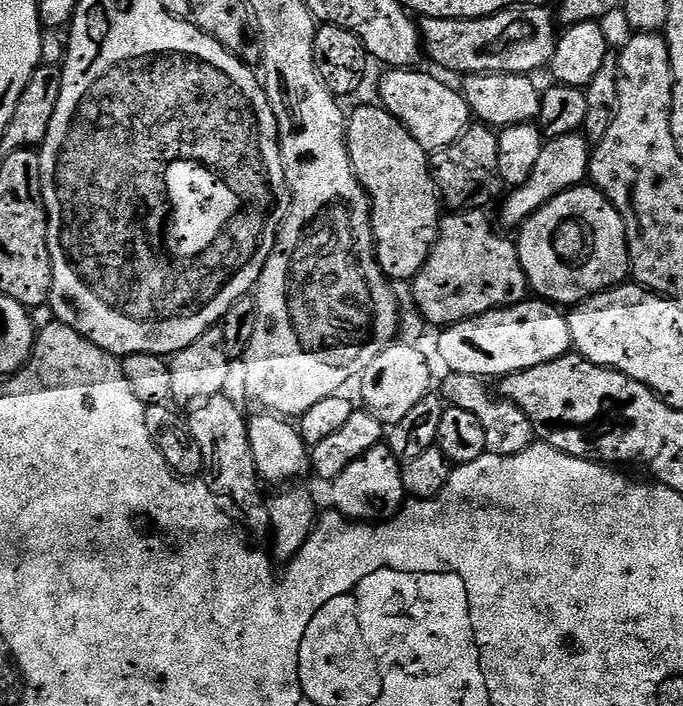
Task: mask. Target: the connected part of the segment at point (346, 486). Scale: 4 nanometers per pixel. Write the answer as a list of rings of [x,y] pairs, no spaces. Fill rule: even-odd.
[[[380,443],[377,448],[362,454],[336,480],[331,481],[332,504],[339,515],[357,522],[383,522],[393,520],[406,503],[406,493],[402,486],[402,464],[389,450],[387,443]]]

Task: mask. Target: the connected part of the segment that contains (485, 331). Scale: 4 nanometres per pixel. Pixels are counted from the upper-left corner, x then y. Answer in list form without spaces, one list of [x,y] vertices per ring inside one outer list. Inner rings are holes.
[[[529,298],[509,308],[496,308],[493,312],[449,324],[441,332],[444,333],[436,348],[445,369],[449,373],[481,378],[503,378],[554,362],[573,351],[567,315],[557,305],[539,298]]]

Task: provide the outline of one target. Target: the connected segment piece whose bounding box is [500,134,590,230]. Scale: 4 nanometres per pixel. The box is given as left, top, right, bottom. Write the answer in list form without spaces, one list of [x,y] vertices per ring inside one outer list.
[[[573,134],[554,138],[545,143],[542,154],[538,154],[538,166],[534,166],[532,176],[525,184],[511,189],[503,197],[504,205],[500,208],[500,220],[508,228],[519,229],[524,221],[529,220],[533,214],[546,202],[550,202],[558,194],[562,194],[571,188],[581,187],[584,180],[589,179],[590,164],[588,168],[589,141],[583,135]]]

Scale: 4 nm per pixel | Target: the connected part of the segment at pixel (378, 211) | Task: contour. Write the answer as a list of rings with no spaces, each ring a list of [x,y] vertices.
[[[375,103],[364,104],[346,120],[348,138],[348,157],[354,174],[372,201],[372,237],[376,243],[376,261],[389,281],[405,280],[411,282],[426,266],[432,248],[440,236],[442,201],[432,177],[429,153],[424,151],[412,135],[400,124],[397,116],[391,116],[388,109]]]

